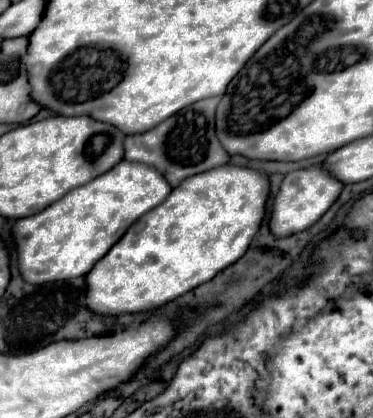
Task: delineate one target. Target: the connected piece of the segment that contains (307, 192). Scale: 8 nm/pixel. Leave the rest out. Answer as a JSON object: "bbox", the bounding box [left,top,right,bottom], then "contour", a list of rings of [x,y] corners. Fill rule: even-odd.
{"bbox":[268,164,342,238],"contour":[[[318,164],[286,174],[282,180],[280,192],[274,196],[272,214],[270,214],[270,222],[268,222],[270,232],[276,238],[286,238],[286,236],[292,236],[296,232],[310,228],[334,204],[334,200],[340,196],[340,192],[342,192],[342,184],[336,178],[328,176],[324,170],[320,170]]]}

